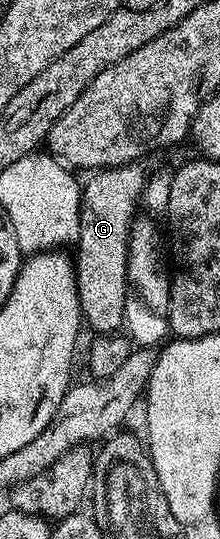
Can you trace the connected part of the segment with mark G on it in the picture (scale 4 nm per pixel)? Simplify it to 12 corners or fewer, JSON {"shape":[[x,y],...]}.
{"shape":[[141,163],[93,173],[73,257],[94,334],[125,325]]}

